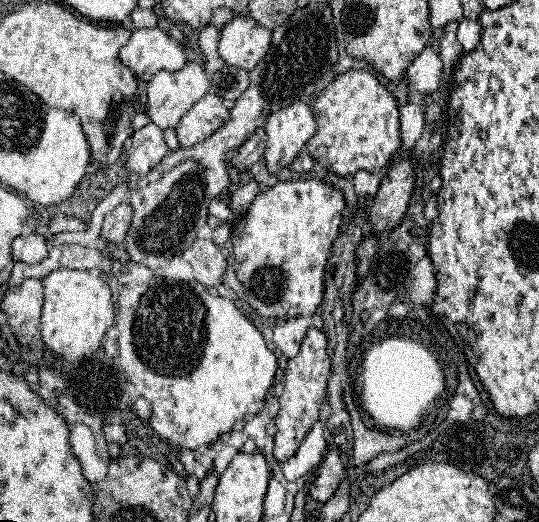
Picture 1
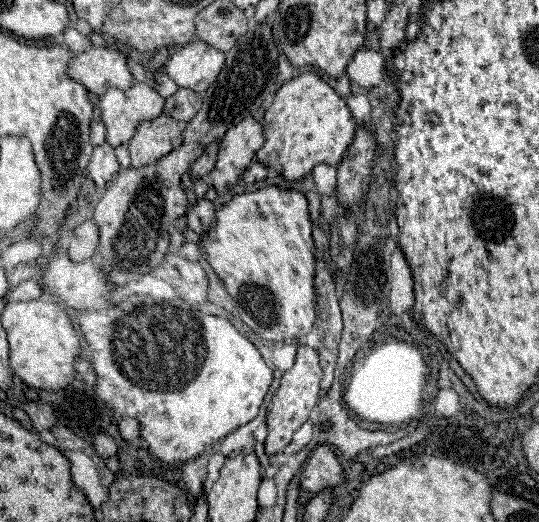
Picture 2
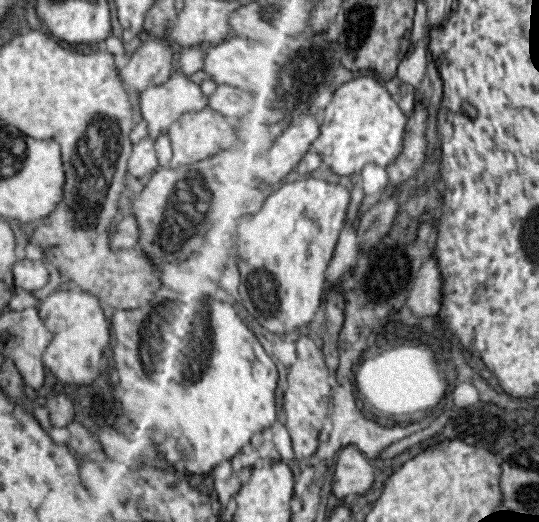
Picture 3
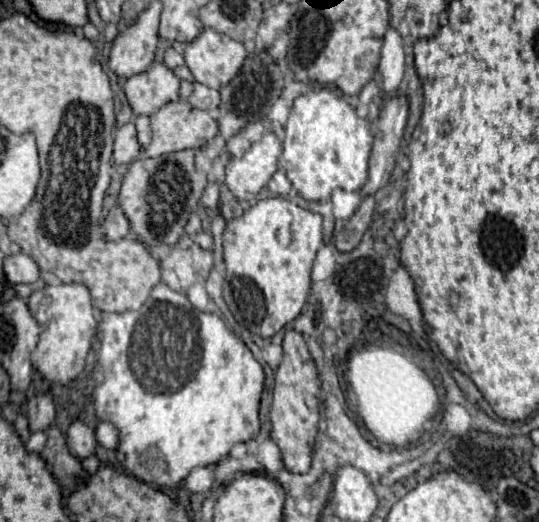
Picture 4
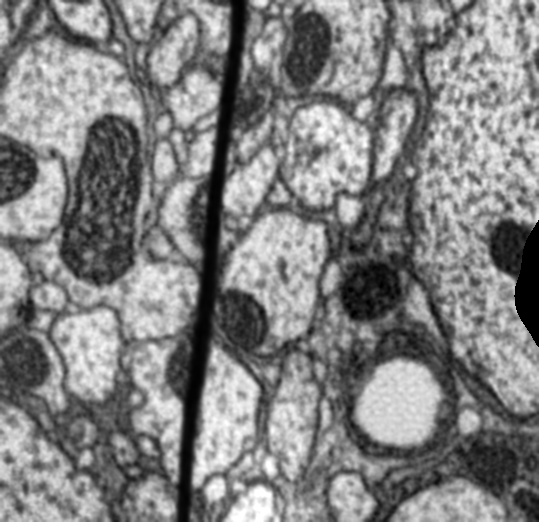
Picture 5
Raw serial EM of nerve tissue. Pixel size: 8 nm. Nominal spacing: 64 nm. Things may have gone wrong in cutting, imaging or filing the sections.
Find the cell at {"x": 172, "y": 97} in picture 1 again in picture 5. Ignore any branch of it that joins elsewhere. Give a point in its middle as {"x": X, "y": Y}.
{"x": 197, "y": 97}

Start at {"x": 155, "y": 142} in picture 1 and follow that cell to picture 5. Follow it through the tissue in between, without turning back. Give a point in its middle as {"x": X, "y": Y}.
{"x": 164, "y": 169}

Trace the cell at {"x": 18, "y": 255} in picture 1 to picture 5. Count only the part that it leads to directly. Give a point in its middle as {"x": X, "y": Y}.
{"x": 47, "y": 296}

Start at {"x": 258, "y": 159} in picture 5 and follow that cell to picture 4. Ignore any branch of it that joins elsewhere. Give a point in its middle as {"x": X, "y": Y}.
{"x": 246, "y": 176}

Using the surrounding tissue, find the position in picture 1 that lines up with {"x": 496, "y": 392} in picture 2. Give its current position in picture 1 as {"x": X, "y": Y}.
{"x": 510, "y": 405}

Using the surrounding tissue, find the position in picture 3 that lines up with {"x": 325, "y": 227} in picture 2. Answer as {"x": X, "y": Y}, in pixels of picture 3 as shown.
{"x": 357, "y": 219}

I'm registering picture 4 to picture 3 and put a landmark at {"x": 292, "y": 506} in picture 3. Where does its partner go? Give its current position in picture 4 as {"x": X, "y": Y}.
{"x": 280, "y": 520}

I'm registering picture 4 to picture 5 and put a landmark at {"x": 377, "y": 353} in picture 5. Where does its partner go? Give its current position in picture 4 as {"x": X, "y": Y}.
{"x": 364, "y": 338}

